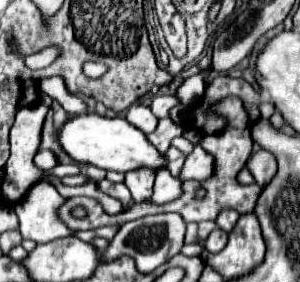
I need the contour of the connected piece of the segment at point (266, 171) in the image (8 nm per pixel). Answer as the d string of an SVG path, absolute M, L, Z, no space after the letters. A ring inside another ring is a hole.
M256 150L256 152L248 158L246 168L250 170L250 174L254 176L254 182L256 182L258 186L266 186L266 184L272 180L272 176L276 174L276 160L274 160L274 156L272 156L270 152L266 152L266 150Z

